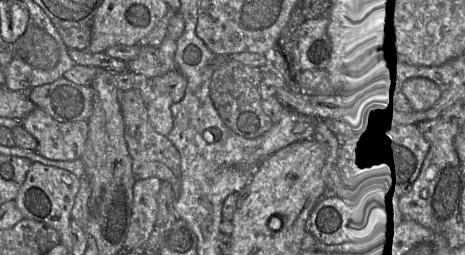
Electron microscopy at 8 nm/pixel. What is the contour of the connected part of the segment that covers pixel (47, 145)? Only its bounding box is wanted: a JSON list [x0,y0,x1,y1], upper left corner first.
[21,107,89,161]

